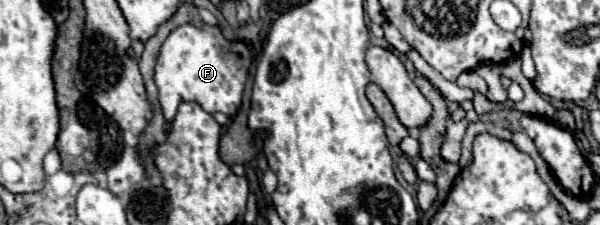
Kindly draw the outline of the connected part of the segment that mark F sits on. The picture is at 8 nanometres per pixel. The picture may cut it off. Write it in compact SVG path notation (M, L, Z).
M204 23L202 27L176 27L160 47L154 75L166 125L174 121L176 109L184 101L196 101L208 113L222 111L224 115L234 117L242 103L244 83L254 61L254 51L254 43L228 41L222 35L220 27L212 27L208 23Z

